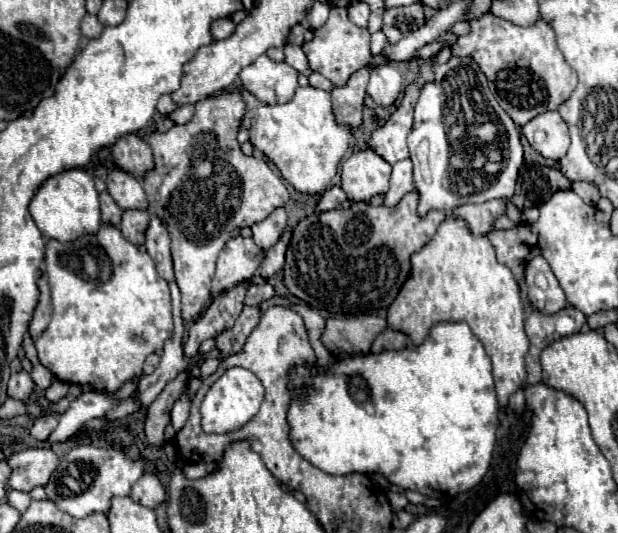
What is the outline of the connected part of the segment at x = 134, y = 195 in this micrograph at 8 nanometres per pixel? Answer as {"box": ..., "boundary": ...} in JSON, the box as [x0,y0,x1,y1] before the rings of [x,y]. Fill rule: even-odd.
{"box":[108,168,148,210],"boundary":[[[114,168],[108,172],[108,192],[110,196],[116,200],[116,204],[122,210],[130,210],[130,208],[148,208],[146,202],[146,194],[142,188],[142,182],[128,174],[122,168]]]}

